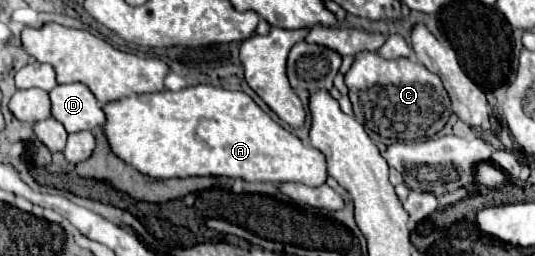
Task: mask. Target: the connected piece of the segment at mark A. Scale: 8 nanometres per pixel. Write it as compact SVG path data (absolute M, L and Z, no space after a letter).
M198 84L178 92L126 96L104 104L102 110L106 112L102 130L110 150L150 178L214 176L320 186L328 176L324 154L276 124L244 92Z

